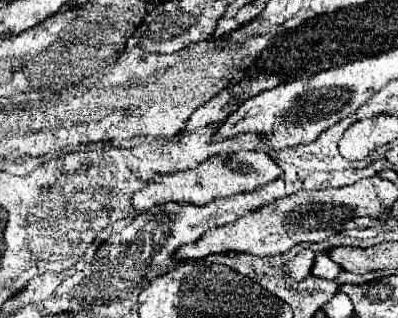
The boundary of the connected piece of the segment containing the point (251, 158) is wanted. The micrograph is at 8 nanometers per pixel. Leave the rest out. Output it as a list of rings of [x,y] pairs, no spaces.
[[[242,151],[242,153],[222,153],[206,159],[196,169],[176,171],[170,175],[154,175],[146,183],[146,187],[138,189],[132,195],[132,207],[136,209],[150,209],[160,203],[192,203],[192,205],[206,205],[216,197],[230,197],[246,191],[254,191],[256,187],[274,181],[280,177],[282,169],[262,151]]]

